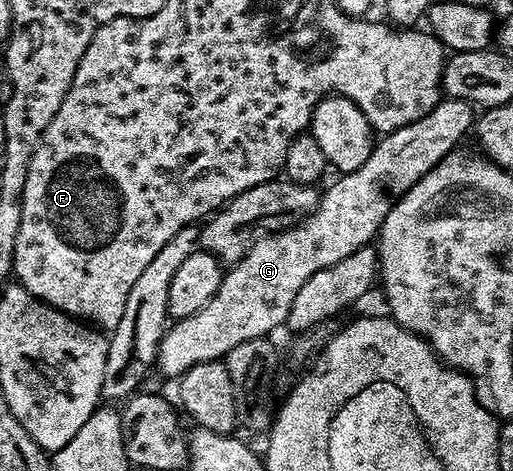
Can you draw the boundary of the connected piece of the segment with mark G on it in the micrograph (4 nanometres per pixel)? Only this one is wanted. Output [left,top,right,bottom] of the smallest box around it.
[157,97,476,380]

